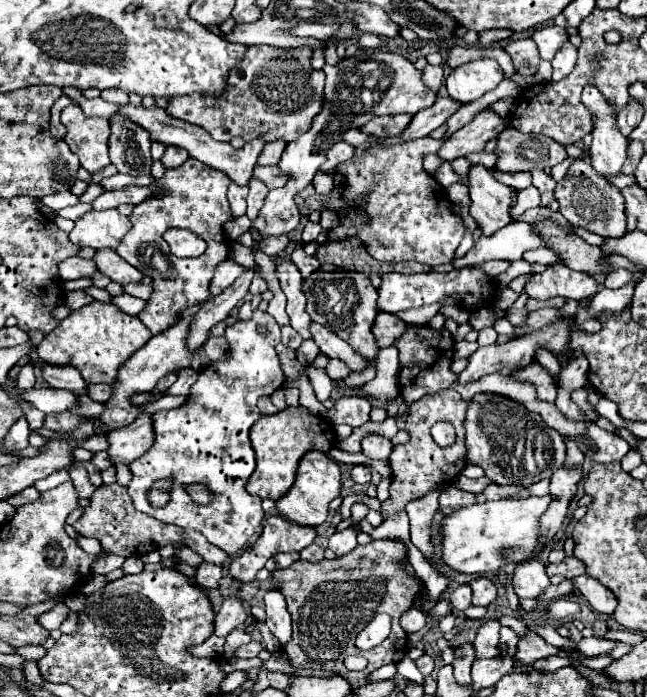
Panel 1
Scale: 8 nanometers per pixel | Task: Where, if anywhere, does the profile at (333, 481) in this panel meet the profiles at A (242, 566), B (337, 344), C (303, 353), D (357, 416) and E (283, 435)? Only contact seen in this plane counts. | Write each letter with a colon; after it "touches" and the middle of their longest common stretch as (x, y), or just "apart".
A: touches (295, 522)
B: apart
C: apart
D: apart
E: touches (297, 469)

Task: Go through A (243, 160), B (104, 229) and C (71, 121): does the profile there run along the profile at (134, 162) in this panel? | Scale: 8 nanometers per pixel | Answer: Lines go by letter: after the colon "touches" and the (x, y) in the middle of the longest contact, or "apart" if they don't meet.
A: touches (134, 123)
B: apart
C: touches (108, 141)

